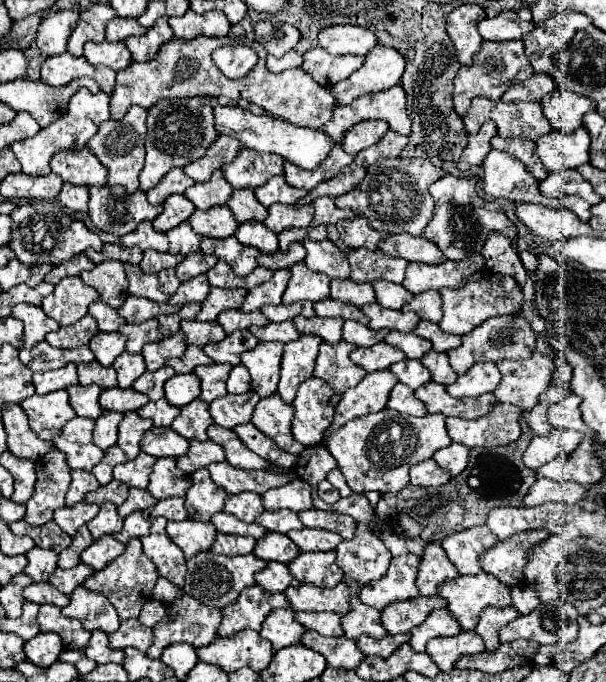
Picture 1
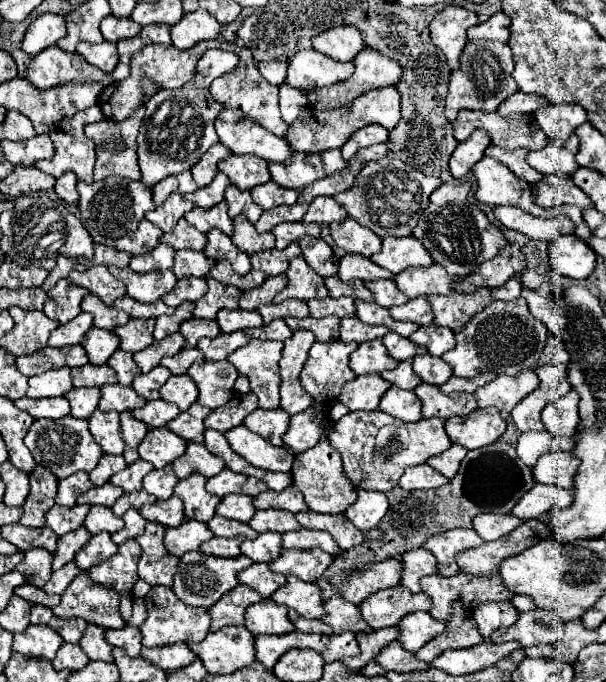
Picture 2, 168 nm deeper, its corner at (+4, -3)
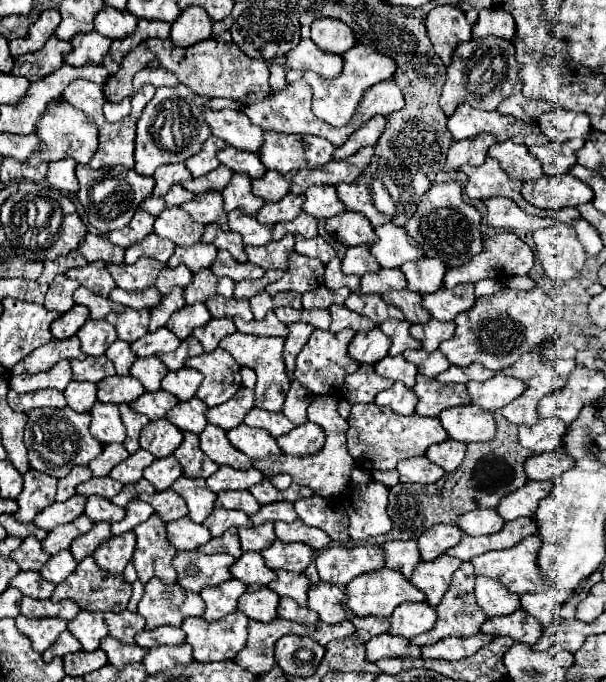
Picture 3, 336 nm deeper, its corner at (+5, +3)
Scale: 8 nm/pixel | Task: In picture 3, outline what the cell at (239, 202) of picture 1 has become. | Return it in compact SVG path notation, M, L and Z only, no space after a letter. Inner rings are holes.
M233 174L231 182L221 192L225 198L225 212L241 210L245 214L257 214L257 210L263 206L263 198L255 196L251 192L251 178L245 174Z

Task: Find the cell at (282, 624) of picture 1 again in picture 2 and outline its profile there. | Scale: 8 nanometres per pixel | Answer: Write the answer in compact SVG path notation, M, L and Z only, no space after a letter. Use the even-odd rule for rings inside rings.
M266 600L262 604L254 604L246 610L246 628L254 636L270 636L270 634L288 634L294 632L294 624L288 620L288 608Z

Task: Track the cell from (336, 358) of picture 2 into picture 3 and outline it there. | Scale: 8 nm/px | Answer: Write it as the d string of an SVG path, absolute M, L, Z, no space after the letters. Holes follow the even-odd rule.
M315 330L309 338L309 342L303 346L303 350L297 356L297 368L295 368L295 378L299 380L301 386L311 390L313 394L325 394L325 396L337 396L343 380L347 374L353 374L359 364L349 358L347 346L351 338L355 336L355 330L341 330L337 334L329 330Z

